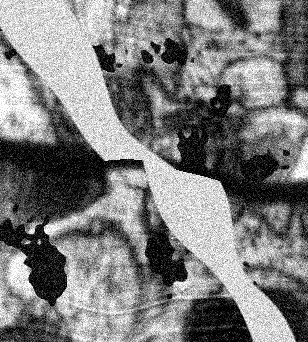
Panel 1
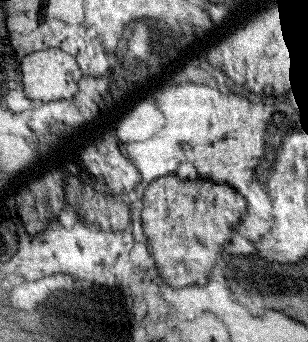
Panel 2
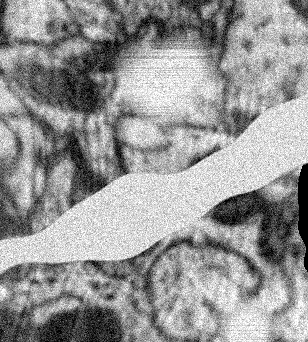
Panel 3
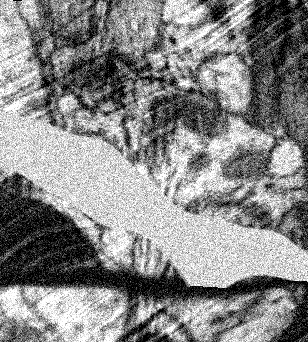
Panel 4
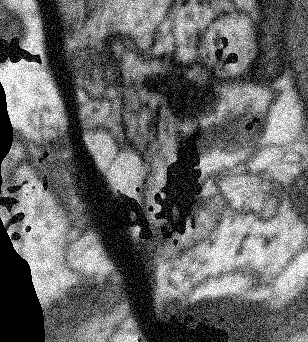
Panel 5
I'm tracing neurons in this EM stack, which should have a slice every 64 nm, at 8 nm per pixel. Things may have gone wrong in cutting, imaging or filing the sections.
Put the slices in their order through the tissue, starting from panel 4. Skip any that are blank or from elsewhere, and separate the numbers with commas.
4, 5, 1, 3, 2

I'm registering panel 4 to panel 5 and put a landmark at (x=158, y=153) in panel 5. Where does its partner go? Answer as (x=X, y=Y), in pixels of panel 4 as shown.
(x=164, y=165)

